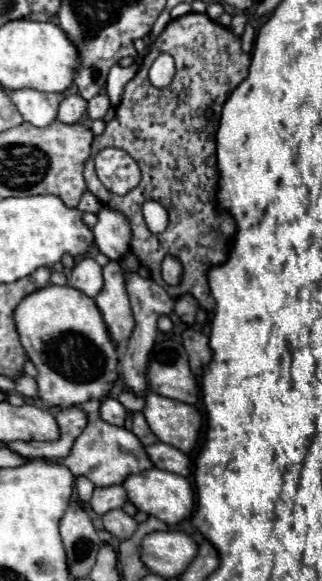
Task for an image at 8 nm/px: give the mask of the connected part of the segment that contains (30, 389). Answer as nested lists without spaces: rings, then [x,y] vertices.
[[[22,375],[20,379],[16,379],[16,389],[26,397],[26,399],[34,399],[34,401],[40,401],[40,397],[36,397],[38,389],[36,389],[36,381],[28,375]]]

